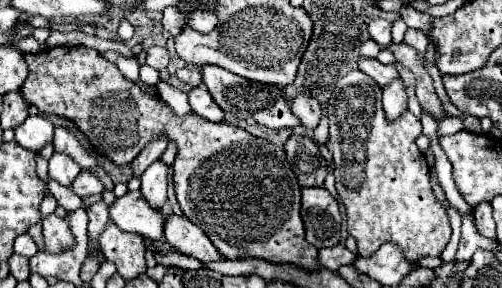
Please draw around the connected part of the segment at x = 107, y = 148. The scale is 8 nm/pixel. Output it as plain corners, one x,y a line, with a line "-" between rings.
57,46
45,48
37,54
25,54
29,66
29,76
21,86
21,96
27,104
35,106
41,114
55,114
73,122
85,138
91,142
93,150
109,158
115,166
125,168
143,146
159,136
177,144
177,156
173,162
173,186
177,202
183,214
205,230
207,238
215,244
219,254
229,260
237,258
265,258
271,262
291,262
303,268
317,268
315,246
305,242
305,230
299,216
299,184
285,158
283,148
255,138
243,128
231,124
213,124
197,114
177,116
157,94
145,92
139,84
127,80
119,68
105,60
97,50
87,46

